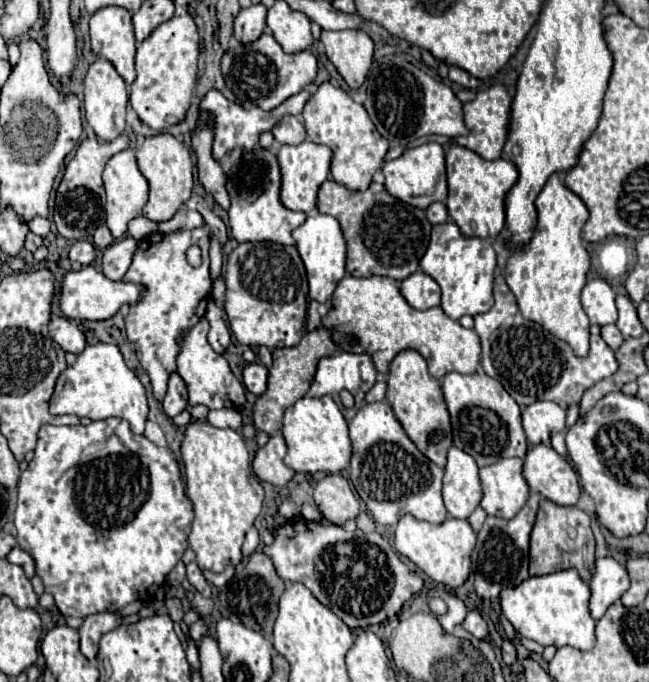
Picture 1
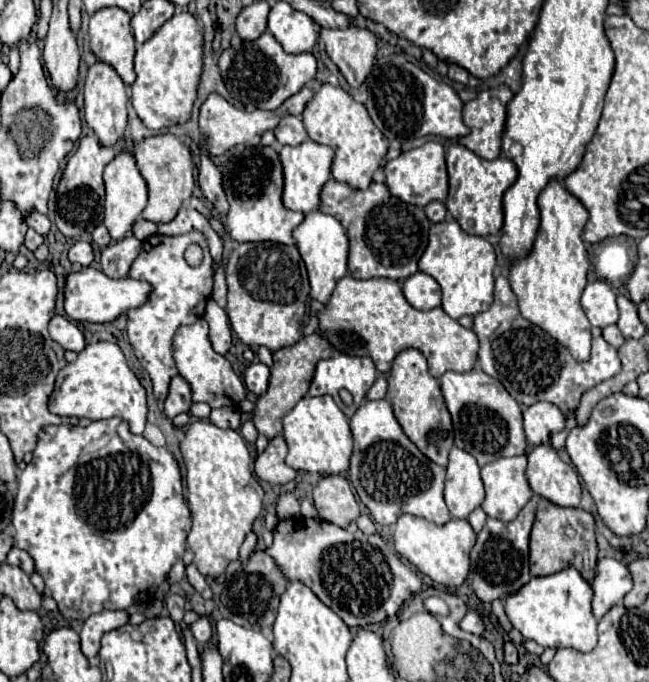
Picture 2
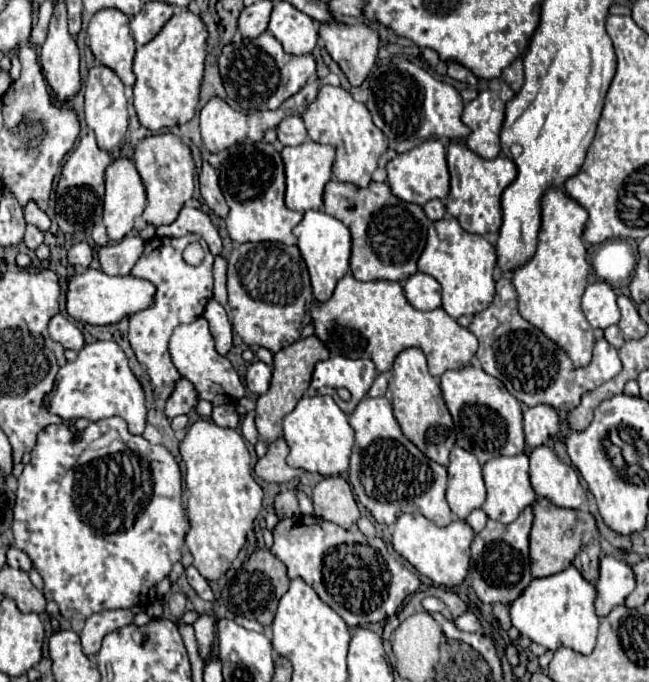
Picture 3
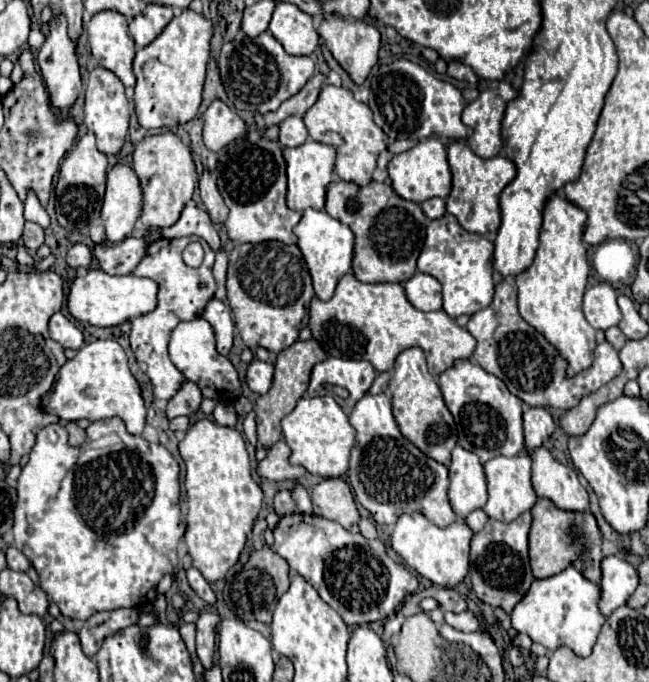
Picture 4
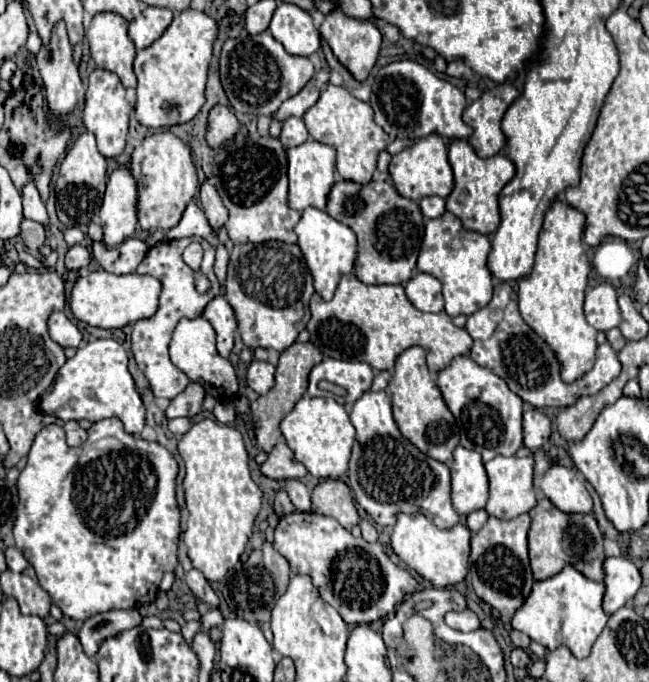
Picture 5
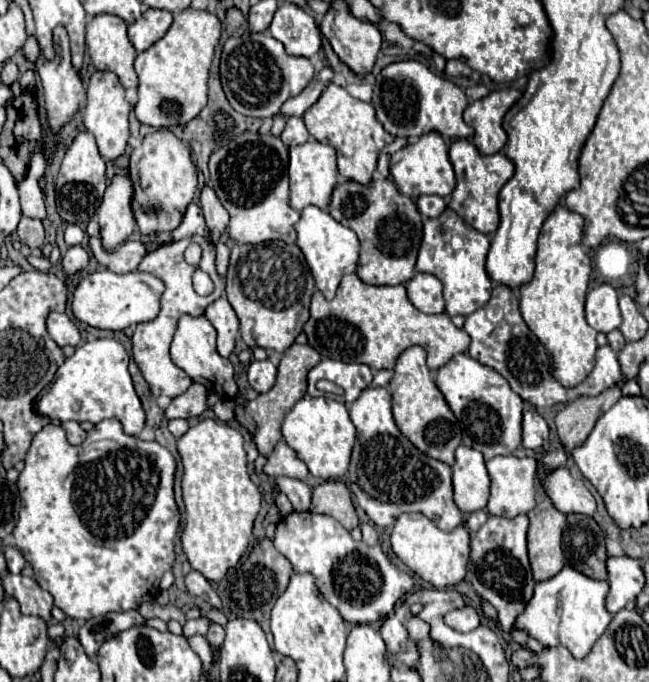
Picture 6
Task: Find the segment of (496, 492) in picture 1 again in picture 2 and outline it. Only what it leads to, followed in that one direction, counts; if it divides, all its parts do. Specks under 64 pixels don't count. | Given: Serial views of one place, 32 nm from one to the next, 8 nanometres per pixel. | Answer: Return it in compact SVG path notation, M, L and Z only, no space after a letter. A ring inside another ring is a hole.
M526 456L498 458L482 468L486 500L482 510L496 520L512 522L534 496L526 478Z

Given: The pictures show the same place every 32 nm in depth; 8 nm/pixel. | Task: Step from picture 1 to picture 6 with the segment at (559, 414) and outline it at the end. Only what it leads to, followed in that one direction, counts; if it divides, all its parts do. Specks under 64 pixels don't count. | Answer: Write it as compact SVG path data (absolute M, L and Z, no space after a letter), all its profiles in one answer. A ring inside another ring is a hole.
M536 410L524 412L522 422L522 448L540 450L548 440L548 424Z

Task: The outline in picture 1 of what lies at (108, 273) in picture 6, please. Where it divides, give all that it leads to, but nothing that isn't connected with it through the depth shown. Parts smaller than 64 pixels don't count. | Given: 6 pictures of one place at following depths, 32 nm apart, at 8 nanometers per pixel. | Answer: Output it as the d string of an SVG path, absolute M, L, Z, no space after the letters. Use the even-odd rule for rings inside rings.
M86 266L78 272L68 272L64 274L62 280L62 312L72 318L72 320L108 320L112 318L122 306L136 304L142 298L146 286L136 284L136 282L126 282L126 280L110 280L102 272L98 272L94 266Z

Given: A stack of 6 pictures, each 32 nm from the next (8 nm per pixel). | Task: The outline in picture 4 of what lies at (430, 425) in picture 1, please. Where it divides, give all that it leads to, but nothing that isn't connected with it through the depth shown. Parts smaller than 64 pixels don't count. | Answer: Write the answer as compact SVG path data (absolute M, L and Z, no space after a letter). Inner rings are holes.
M408 348L396 358L394 376L388 382L388 392L392 396L392 410L400 432L426 456L444 466L450 466L450 452L458 444L458 436L454 436L454 418L444 404L436 380L426 368L426 356L422 348Z

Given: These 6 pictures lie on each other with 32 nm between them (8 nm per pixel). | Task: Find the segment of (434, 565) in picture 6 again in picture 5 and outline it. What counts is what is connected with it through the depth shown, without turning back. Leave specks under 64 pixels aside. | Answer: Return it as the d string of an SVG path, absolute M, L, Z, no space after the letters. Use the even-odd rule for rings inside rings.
M400 514L392 530L392 550L408 568L432 582L432 586L454 586L462 582L468 572L470 530L464 524L456 524L450 530L440 530L424 514Z

